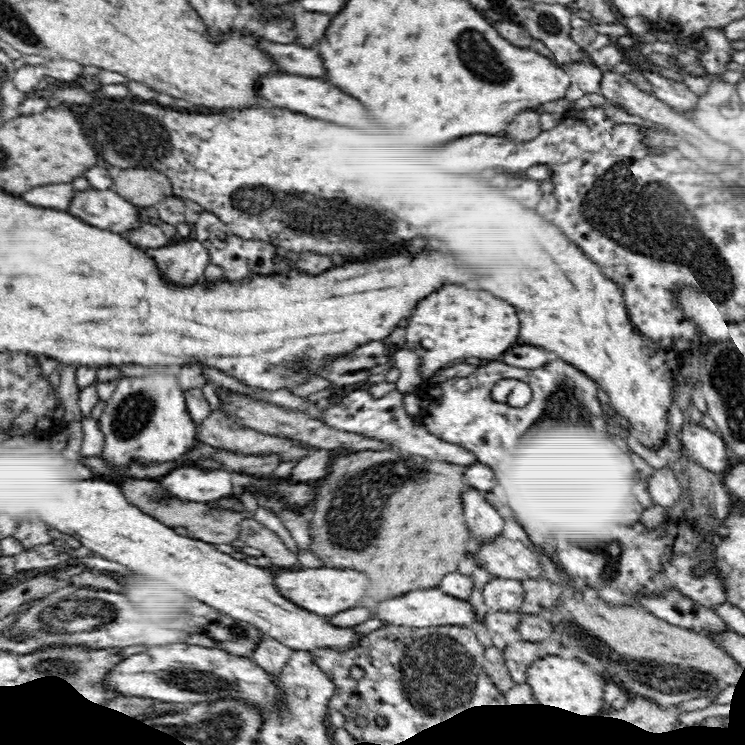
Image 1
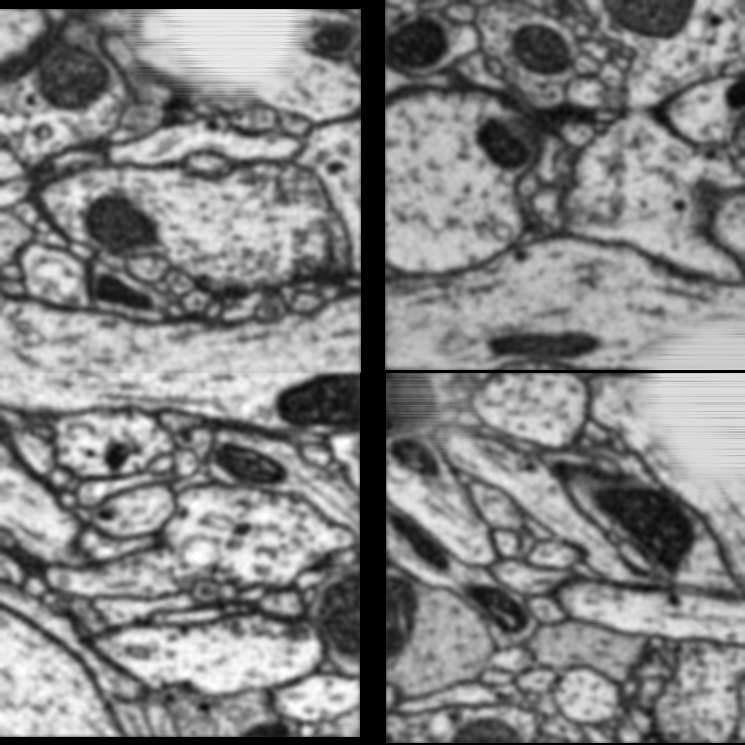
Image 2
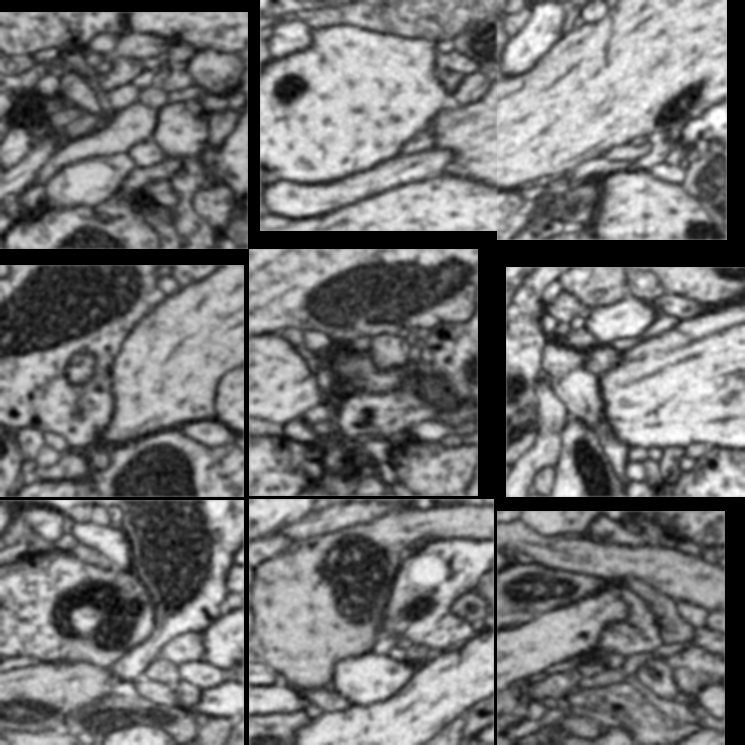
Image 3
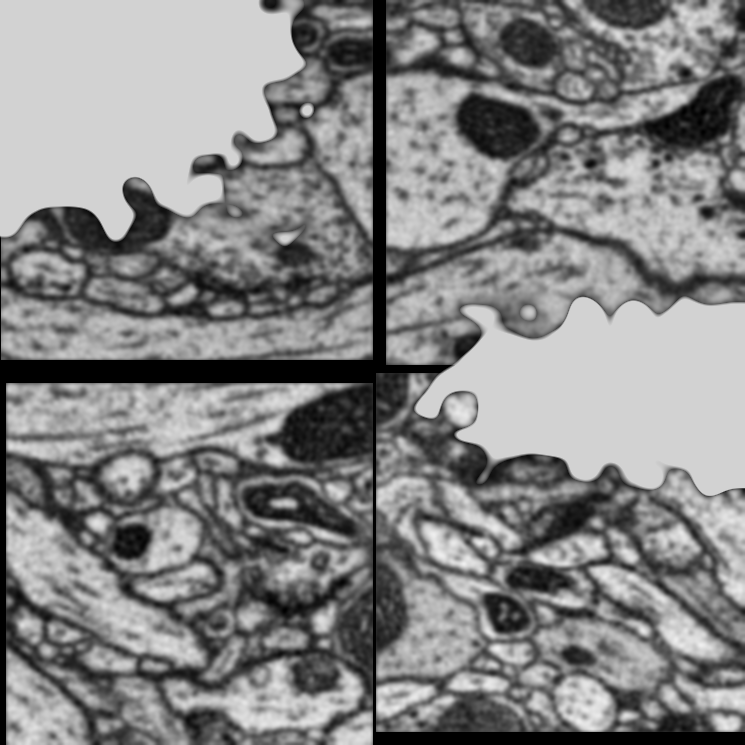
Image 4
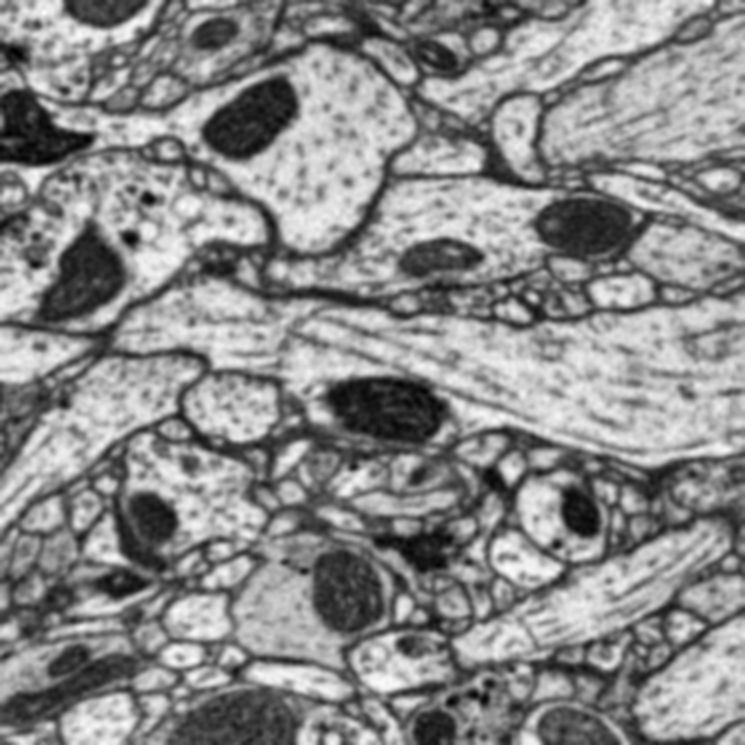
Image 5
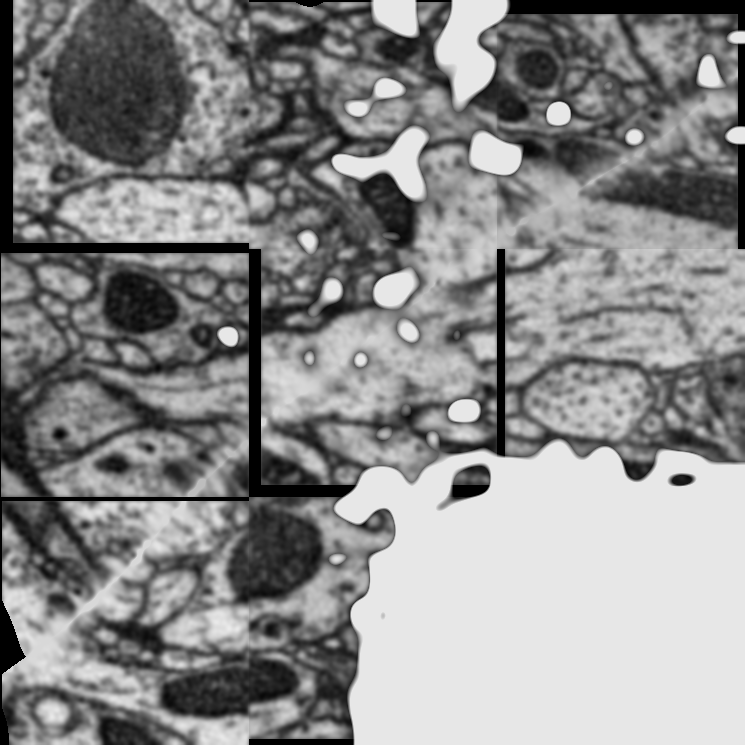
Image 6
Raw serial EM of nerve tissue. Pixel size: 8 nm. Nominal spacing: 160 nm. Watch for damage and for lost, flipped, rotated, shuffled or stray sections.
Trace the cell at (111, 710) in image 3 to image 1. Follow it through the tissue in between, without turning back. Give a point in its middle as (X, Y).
(517, 657)

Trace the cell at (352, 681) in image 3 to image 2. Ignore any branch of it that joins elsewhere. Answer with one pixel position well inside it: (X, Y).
(243, 653)

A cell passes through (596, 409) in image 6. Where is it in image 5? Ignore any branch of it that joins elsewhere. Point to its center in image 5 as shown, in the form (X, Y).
(236, 407)

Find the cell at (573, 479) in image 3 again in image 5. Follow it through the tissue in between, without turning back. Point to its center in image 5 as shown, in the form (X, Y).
(560, 514)

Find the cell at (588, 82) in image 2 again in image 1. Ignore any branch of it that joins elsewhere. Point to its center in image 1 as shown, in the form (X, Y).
(586, 77)

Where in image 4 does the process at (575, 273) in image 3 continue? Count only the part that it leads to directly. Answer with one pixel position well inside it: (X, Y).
(137, 265)

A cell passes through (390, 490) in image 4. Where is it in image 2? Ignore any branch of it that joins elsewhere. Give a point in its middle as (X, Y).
(497, 510)

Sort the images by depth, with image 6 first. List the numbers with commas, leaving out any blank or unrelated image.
6, 2, 4, 5, 1, 3

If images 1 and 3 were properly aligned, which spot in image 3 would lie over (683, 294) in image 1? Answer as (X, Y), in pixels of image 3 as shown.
(33, 371)

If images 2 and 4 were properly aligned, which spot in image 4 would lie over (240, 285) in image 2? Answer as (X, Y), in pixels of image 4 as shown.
(244, 273)

